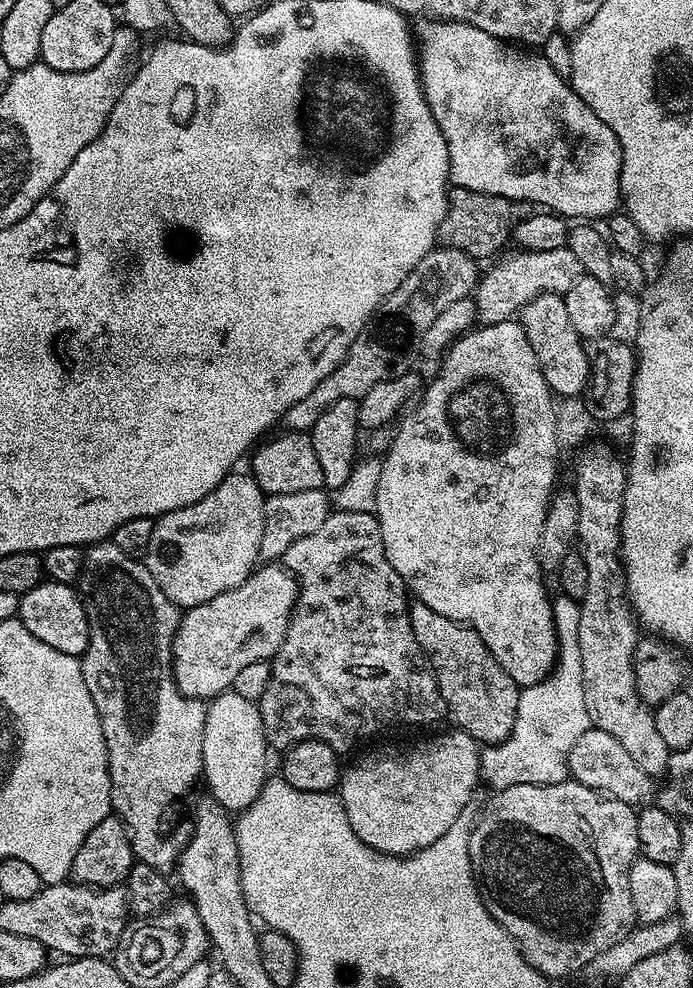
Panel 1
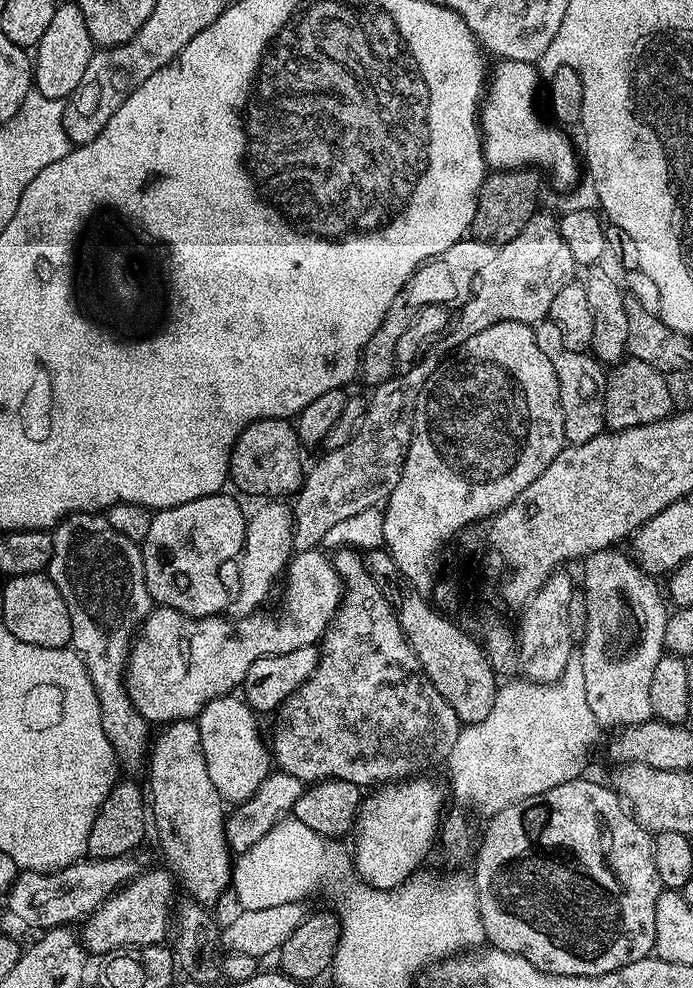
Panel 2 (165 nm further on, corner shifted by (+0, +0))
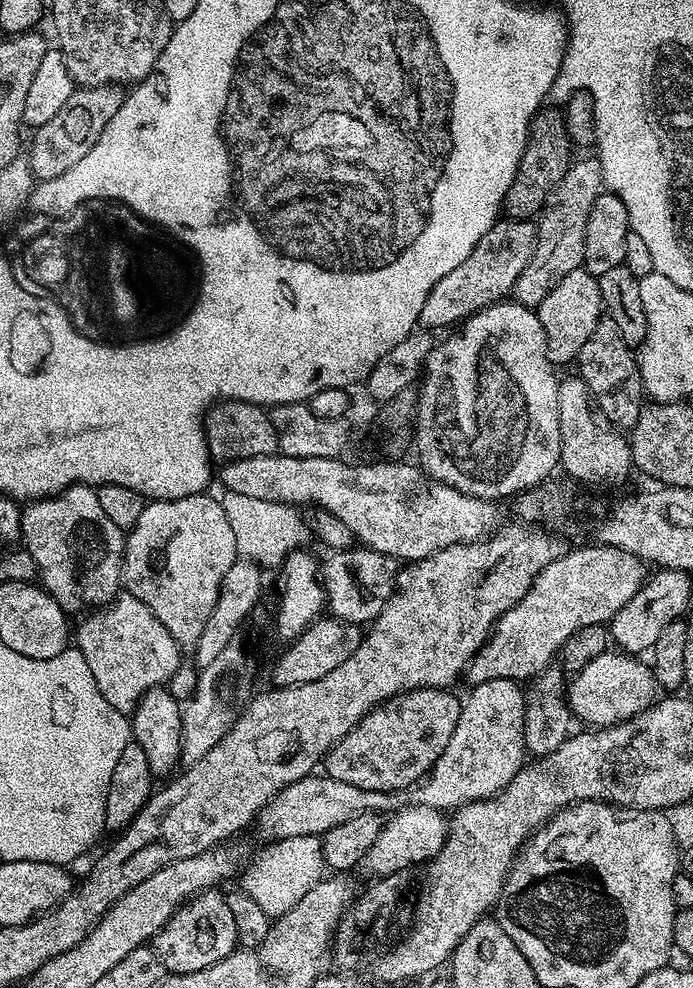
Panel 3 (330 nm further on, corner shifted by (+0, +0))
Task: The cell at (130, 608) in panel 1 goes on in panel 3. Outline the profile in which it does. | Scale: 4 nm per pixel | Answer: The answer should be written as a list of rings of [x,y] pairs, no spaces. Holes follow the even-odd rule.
[[[71,484],[65,492],[59,492],[56,496],[45,496],[42,500],[31,501],[20,514],[19,539],[24,542],[23,547],[34,558],[39,583],[45,592],[49,592],[64,607],[65,613],[83,613],[85,610],[107,606],[121,591],[126,532],[125,529],[114,526],[110,518],[106,518],[102,505],[98,503],[95,487]]]

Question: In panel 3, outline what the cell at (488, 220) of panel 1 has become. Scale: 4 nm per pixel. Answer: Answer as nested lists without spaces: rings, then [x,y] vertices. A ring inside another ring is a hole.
[[[543,107],[528,128],[527,146],[519,162],[515,180],[504,199],[503,211],[509,219],[527,220],[535,217],[554,186],[564,176],[572,161],[572,143],[565,130],[565,118],[559,108]]]

